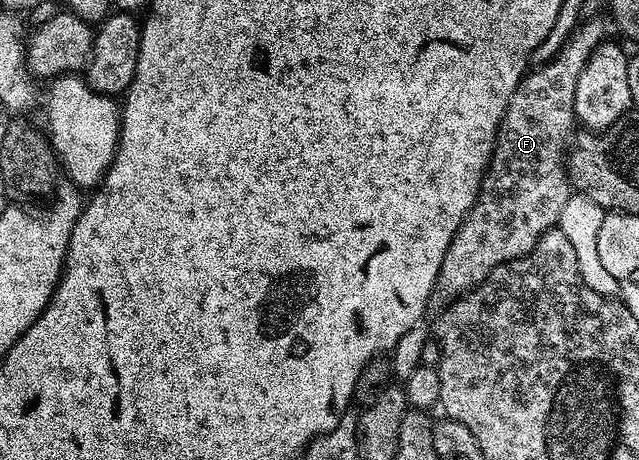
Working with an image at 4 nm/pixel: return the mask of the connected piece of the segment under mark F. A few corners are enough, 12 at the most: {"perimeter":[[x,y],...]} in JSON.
{"perimeter":[[582,22],[503,113],[429,307],[523,258],[563,218]]}

